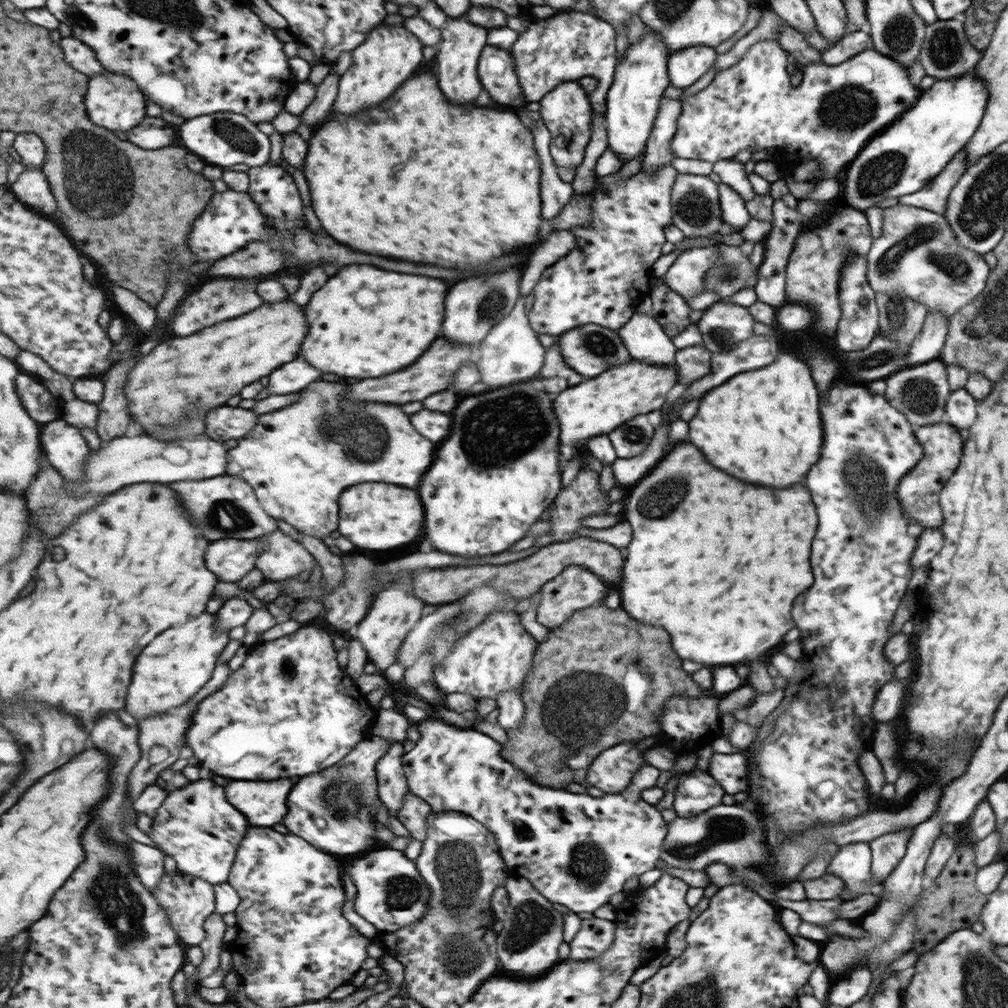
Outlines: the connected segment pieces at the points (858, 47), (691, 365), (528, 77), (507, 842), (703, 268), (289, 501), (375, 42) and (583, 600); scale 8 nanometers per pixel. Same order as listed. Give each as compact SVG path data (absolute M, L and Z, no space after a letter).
M866 30L861 32L850 32L841 36L834 46L820 53L821 62L835 66L841 62L845 62L848 58L871 49L872 42Z
M702 345L676 349L674 364L681 368L681 382L689 384L709 372L710 352Z
M567 10L553 18L541 20L539 24L531 24L511 50L516 59L516 71L524 89L526 103L539 102L565 81L577 81L584 76L598 80L597 88L588 97L594 115L591 136L584 148L584 157L575 169L573 181L570 182L576 194L586 194L593 190L596 182L593 174L596 160L607 149L604 114L608 88L612 84L618 60L615 57L615 36L615 28L592 13Z
M432 716L416 727L420 739L413 749L403 755L402 760L410 791L426 800L435 813L462 812L481 821L496 836L508 873L513 877L530 880L552 903L562 904L572 913L593 912L601 904L607 904L611 894L622 890L621 886L627 878L655 869L659 844L667 832L665 822L655 807L625 806L625 802L627 790L629 804L633 804L639 800L643 790L655 787L660 772L657 768L648 764L641 765L625 790L614 795L604 793L595 798L587 793L571 793L532 781L502 755L501 743L492 736L478 732L471 725L458 728Z
M717 246L681 251L661 280L683 298L704 291L704 274L718 261Z
M313 382L301 392L299 402L290 404L258 418L256 427L248 435L240 438L236 447L230 449L230 464L225 475L238 476L252 484L264 509L277 520L292 524L302 534L323 538L339 528L339 496L349 484L333 486L335 478L343 478L343 460L351 458L355 462L377 462L391 436L391 444L425 444L425 466L419 466L419 472L409 472L403 476L403 486L415 488L421 484L423 476L435 460L435 444L421 436L413 424L411 416L401 410L397 404L381 402L351 402L345 398L347 386L337 382Z
M385 21L375 27L368 34L368 39L352 52L353 64L342 74L335 112L353 116L363 108L371 108L373 104L387 100L407 78L417 72L421 62L425 62L423 46L422 40L404 25L390 25Z
M569 565L542 588L541 599L536 608L536 621L549 631L558 630L573 613L601 603L607 592L608 585L595 573L581 565Z

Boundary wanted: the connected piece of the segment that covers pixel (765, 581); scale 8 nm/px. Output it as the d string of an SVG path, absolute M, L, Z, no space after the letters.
M676 444L669 452L656 463L656 466L638 480L630 489L630 495L623 504L622 519L627 521L632 528L632 536L629 544L625 548L626 555L623 563L623 578L618 586L621 594L621 608L629 612L629 616L637 616L643 624L653 624L661 628L669 628L673 632L673 650L677 656L683 660L693 660L703 666L725 666L725 664L745 664L751 670L748 672L746 683L749 684L756 693L767 693L773 690L773 681L767 675L767 671L761 670L761 656L777 646L787 630L793 628L789 608L793 598L809 588L813 584L811 578L811 566L809 566L809 544L815 534L817 526L817 516L815 508L811 504L809 492L803 484L793 484L789 488L765 488L765 486L753 486L745 484L741 480L735 480L723 472L719 472L715 466L711 466L703 454L693 446L693 444Z

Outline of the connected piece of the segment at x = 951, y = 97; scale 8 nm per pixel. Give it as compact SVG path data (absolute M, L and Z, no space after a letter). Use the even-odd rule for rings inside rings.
M973 70L955 77L955 79L939 79L929 88L922 91L920 99L913 104L897 121L885 128L881 135L875 136L853 162L845 174L845 186L841 194L841 202L845 206L865 211L873 207L875 202L884 197L901 197L917 192L927 186L948 166L951 158L965 147L969 138L975 133L983 109L988 99L986 84L976 77Z

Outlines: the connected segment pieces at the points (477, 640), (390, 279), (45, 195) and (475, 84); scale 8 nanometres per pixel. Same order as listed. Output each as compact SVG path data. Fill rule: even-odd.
M509 610L493 612L485 624L462 636L451 656L447 656L445 666L434 669L434 682L445 694L462 692L471 694L476 700L492 698L497 700L502 692L521 692L532 674L533 661L539 643L521 624L519 614Z
M367 264L347 266L315 292L307 306L313 332L309 334L309 340L305 340L305 352L301 352L301 356L315 368L345 378L379 378L403 370L417 362L439 337L439 332L443 332L447 290L447 284L437 278L387 272Z
M25 170L11 186L19 200L47 216L57 216L58 202L50 182L42 170Z
M465 16L450 17L442 30L442 41L435 46L434 61L438 63L441 88L445 88L449 100L459 100L455 104L471 104L463 100L477 100L477 96L484 89L478 68L481 53L489 45L488 40L488 30L465 20Z

